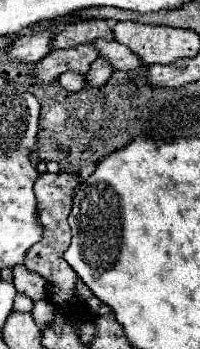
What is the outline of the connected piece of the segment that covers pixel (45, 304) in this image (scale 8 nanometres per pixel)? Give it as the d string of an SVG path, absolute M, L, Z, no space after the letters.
M39 299L39 301L35 301L35 307L33 307L31 315L33 315L37 327L39 327L41 331L45 331L45 329L49 329L51 323L55 321L55 307L53 307L47 299Z

